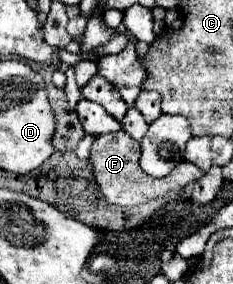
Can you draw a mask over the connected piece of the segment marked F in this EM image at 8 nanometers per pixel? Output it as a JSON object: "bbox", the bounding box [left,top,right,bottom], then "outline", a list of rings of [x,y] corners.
{"bbox":[91,131,203,205],"outline":[[[117,131],[117,133],[107,133],[107,135],[97,135],[93,149],[91,149],[91,165],[93,165],[93,175],[95,181],[103,193],[103,197],[107,199],[107,203],[113,205],[141,205],[147,203],[159,195],[165,195],[173,189],[183,189],[187,183],[197,181],[203,177],[203,173],[193,167],[193,163],[181,161],[167,177],[163,179],[155,179],[151,175],[147,175],[141,167],[139,167],[139,141],[135,141],[133,137],[129,137],[125,131]]]}

